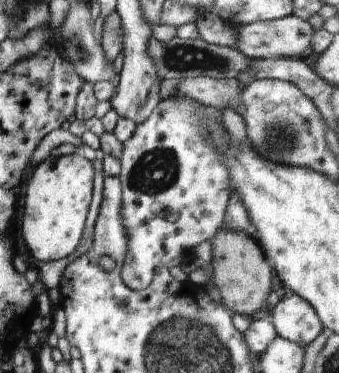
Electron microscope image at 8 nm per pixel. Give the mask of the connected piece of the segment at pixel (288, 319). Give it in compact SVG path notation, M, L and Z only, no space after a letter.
M289 293L268 314L278 337L292 341L300 347L310 345L323 329L323 325L305 299Z

